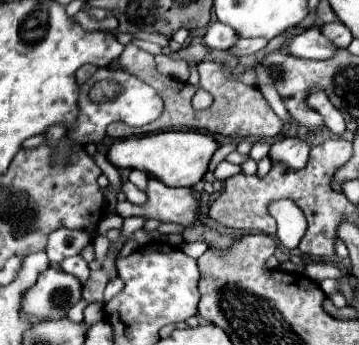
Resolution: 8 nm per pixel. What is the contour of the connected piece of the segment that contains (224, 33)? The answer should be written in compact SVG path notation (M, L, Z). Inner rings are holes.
M211 23L209 31L205 35L205 45L211 49L229 49L239 41L239 35L233 27L225 25L225 23Z

